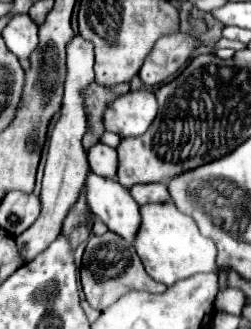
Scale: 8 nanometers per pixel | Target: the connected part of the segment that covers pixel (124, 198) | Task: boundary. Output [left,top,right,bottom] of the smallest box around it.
[88,174,140,242]

